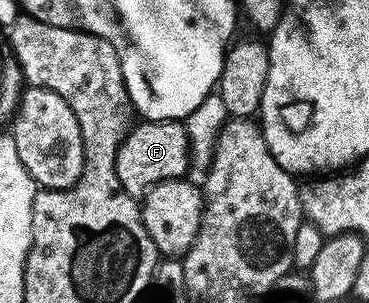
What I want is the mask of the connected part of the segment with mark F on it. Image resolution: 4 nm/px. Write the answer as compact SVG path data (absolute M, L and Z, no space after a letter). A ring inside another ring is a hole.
M142 121L131 126L114 157L114 172L129 195L141 197L152 185L165 179L181 179L192 163L190 138L178 121Z

